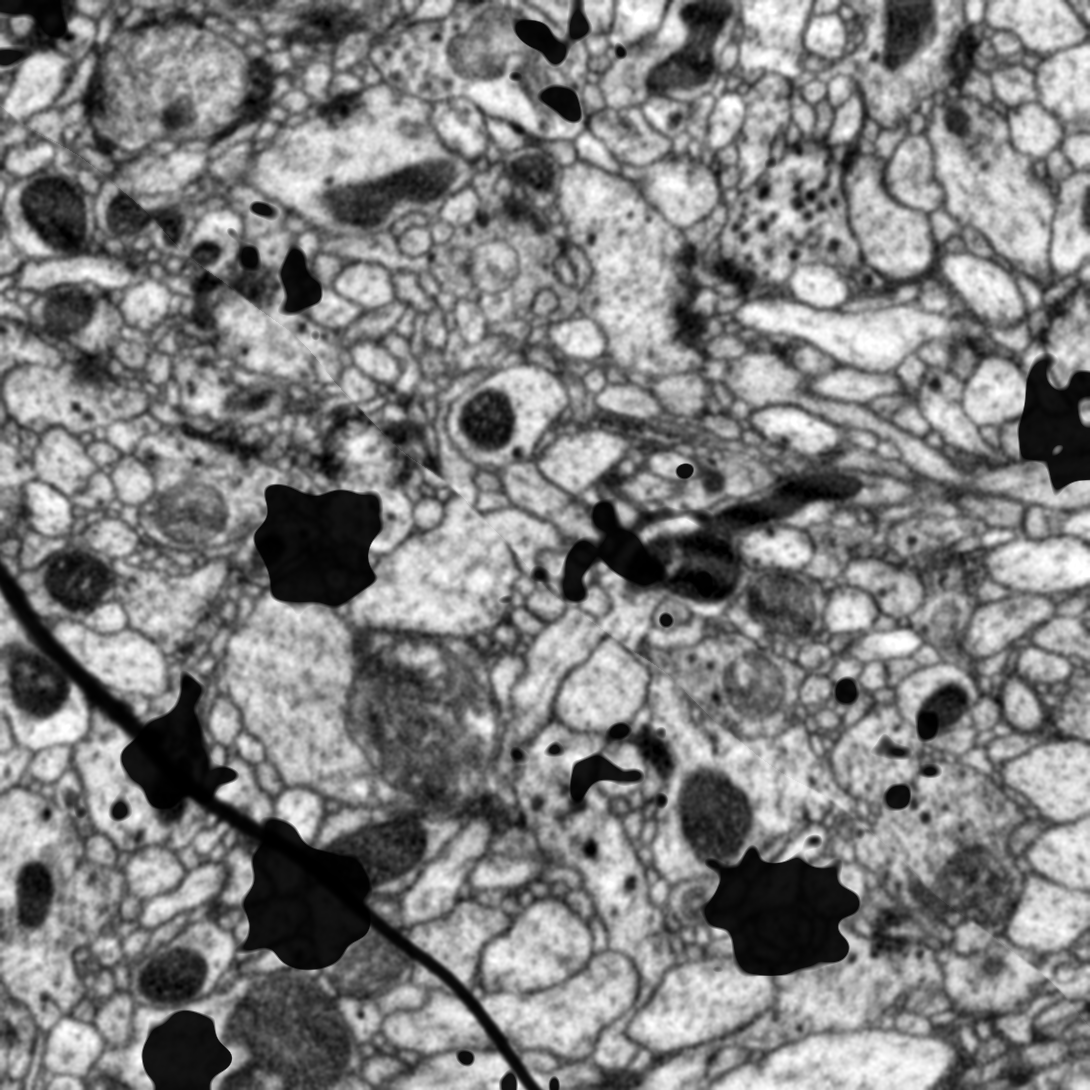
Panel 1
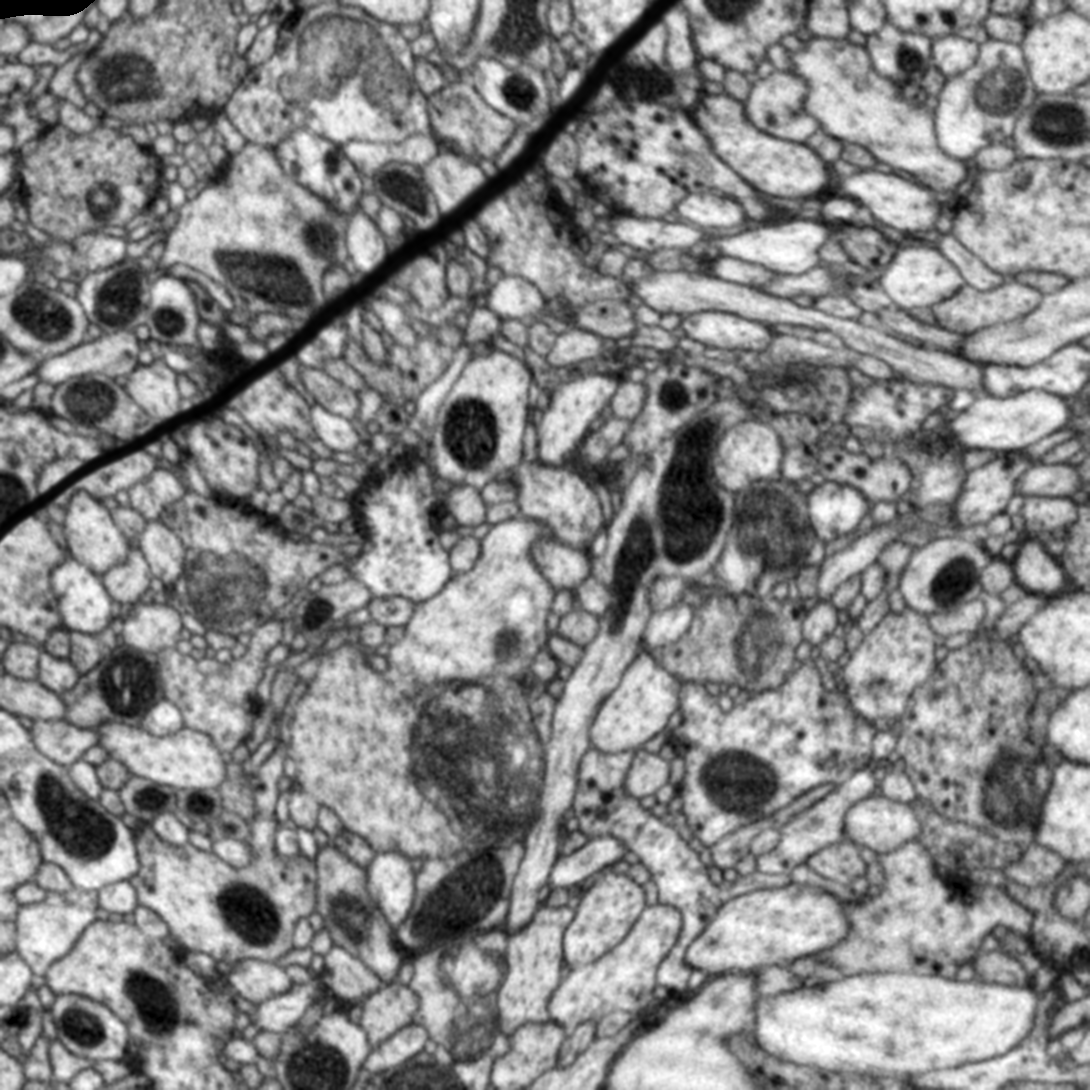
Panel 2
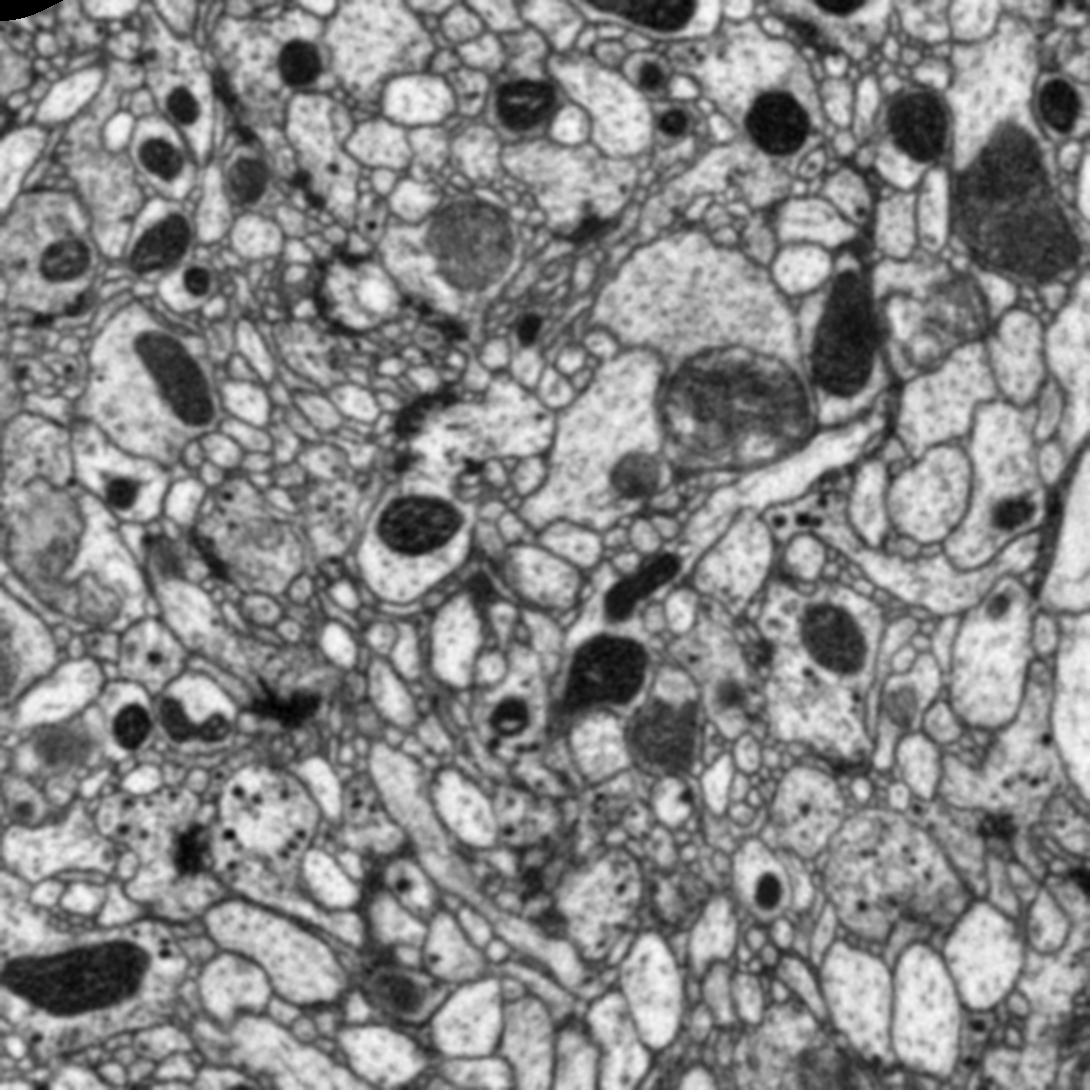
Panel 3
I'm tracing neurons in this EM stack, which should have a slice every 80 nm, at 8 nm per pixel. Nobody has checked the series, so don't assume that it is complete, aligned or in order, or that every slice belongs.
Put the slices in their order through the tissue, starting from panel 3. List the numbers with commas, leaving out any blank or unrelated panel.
3, 2, 1

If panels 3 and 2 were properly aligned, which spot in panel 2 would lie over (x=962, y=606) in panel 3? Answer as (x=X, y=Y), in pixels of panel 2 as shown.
(x=713, y=908)

